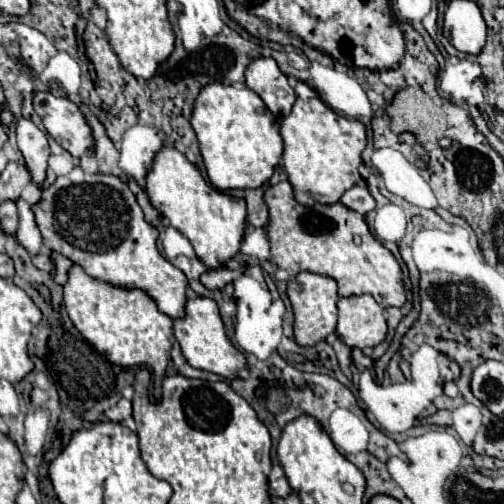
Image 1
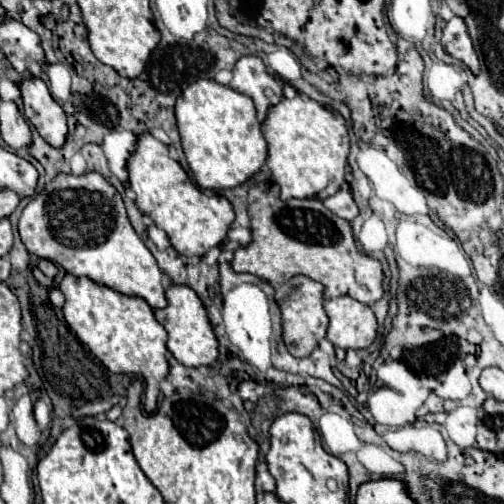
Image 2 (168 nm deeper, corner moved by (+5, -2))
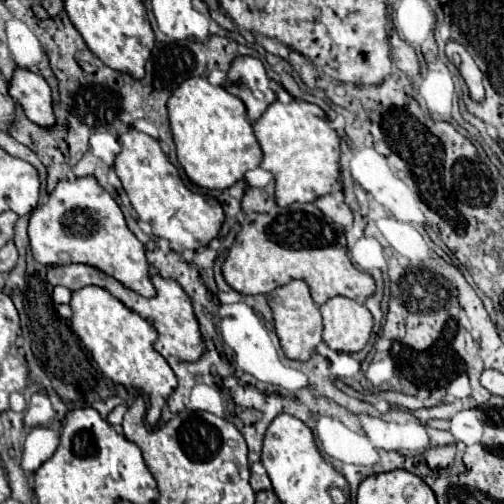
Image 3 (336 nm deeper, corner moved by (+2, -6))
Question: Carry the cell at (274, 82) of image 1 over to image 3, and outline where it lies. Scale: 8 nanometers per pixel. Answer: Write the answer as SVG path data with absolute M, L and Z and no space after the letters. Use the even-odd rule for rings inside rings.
M236 57L222 87L244 101L250 121L260 119L276 101L262 61L254 57Z

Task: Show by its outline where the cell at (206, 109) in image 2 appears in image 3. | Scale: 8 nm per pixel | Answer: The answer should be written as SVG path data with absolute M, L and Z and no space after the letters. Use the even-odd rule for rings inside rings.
M190 77L172 93L168 117L178 161L188 179L202 189L228 189L262 161L262 149L246 117L244 103L224 87L210 85L204 77Z

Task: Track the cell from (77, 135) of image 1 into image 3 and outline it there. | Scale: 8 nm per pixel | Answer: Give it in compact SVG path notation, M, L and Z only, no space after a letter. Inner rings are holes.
M18 67L10 81L10 95L22 105L26 117L40 127L52 129L56 125L56 115L52 109L52 95L46 79L28 69Z

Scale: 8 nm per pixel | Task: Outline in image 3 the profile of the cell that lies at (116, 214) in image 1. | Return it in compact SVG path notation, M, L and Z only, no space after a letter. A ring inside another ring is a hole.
M94 177L58 181L48 203L32 211L28 237L32 255L42 265L84 263L114 277L126 289L132 289L142 297L150 299L156 295L144 245L128 229L114 197L104 191Z

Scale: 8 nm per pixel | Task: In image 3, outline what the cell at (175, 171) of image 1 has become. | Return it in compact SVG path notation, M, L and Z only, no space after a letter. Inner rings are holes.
M130 129L128 133L120 135L120 145L122 153L114 161L114 169L124 185L124 191L128 193L134 211L142 221L150 223L156 237L168 239L176 253L186 249L196 251L218 237L226 217L224 207L214 197L192 193L182 183L178 169L164 155L158 139L140 133L138 129Z

